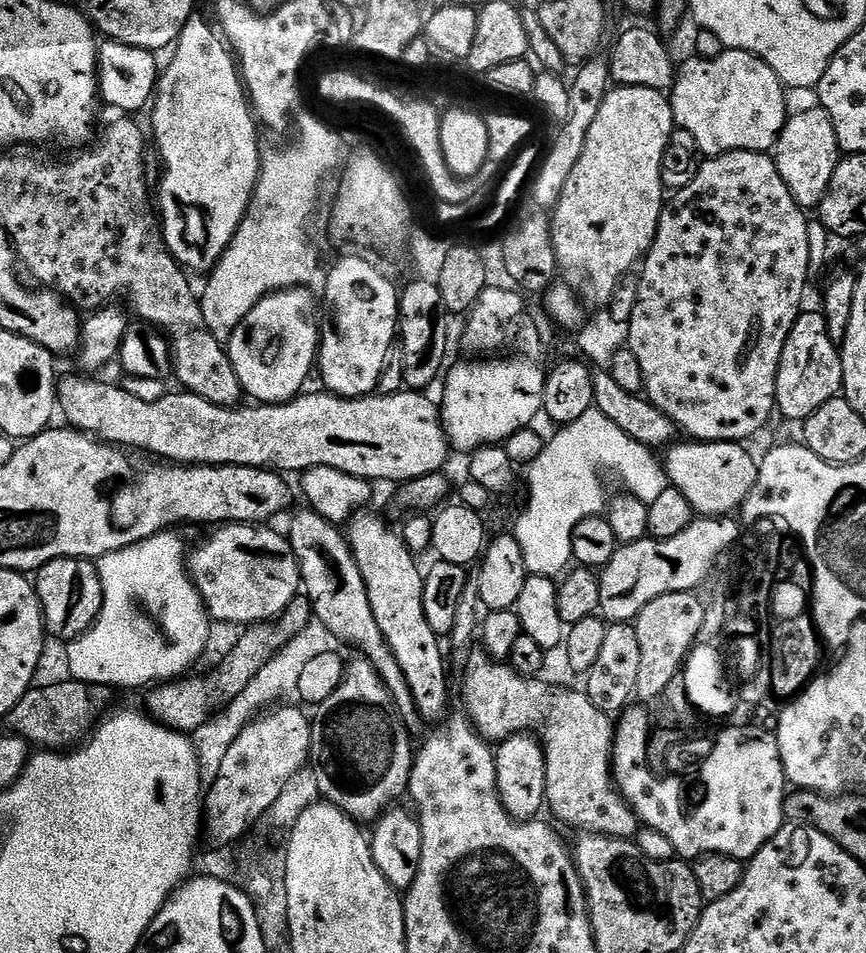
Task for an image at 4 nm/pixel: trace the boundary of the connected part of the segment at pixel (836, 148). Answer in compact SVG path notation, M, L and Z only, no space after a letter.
M820 107L797 117L788 117L780 137L776 139L774 159L778 174L782 174L782 182L786 182L797 204L805 210L819 206L830 186L830 178L834 178L834 170L842 159L842 149L834 122L830 122L830 114Z

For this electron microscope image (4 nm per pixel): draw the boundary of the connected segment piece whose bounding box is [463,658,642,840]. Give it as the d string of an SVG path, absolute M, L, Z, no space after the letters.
M483 658L484 660L476 660L472 664L472 669L464 676L464 708L472 725L476 727L477 732L489 742L501 742L506 739L510 739L511 736L516 733L523 733L525 730L536 730L534 728L540 727L544 731L542 735L542 743L545 754L545 768L546 768L546 788L545 794L547 796L547 803L552 804L552 812L561 820L564 824L569 824L572 828L581 828L581 833L587 834L593 832L599 836L616 836L620 840L632 840L636 833L640 831L642 825L636 816L635 810L625 802L623 796L614 787L614 781L612 779L612 743L616 741L616 729L614 727L614 720L609 713L600 712L598 706L594 706L594 702L590 702L587 691L580 690L580 692L571 692L568 688L556 688L552 692L552 688L548 684L543 684L543 679L529 678L526 676L520 676L513 670L511 664L507 662L501 662L493 660L491 658Z

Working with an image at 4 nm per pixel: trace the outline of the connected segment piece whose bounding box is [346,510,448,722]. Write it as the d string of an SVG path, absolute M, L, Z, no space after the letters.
M361 510L348 521L346 525L346 535L348 538L348 545L352 547L354 558L358 562L358 570L362 570L362 582L366 582L366 594L370 598L370 610L374 610L374 618L378 618L378 626L382 626L382 634L386 638L386 642L390 646L390 650L394 654L394 658L398 660L398 666L402 668L402 674L406 674L406 682L410 686L410 694L416 703L416 710L420 714L421 721L428 722L428 720L436 720L432 722L440 722L445 719L448 706L448 672L444 669L444 652L440 649L441 637L437 635L434 630L430 628L426 620L426 610L423 609L423 592L425 573L416 565L417 557L404 545L404 537L399 531L396 532L392 528L388 528L388 524L376 512L368 512L369 510Z

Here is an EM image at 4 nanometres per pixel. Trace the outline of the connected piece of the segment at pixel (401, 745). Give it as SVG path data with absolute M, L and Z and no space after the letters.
M355 658L356 660L348 660L344 669L344 679L340 685L325 701L321 704L315 705L314 715L311 717L312 722L312 755L310 757L310 767L313 772L317 774L318 778L318 790L321 797L327 803L334 805L335 808L340 808L345 814L352 817L357 822L369 822L377 821L382 815L384 815L387 809L390 809L397 803L396 800L401 795L402 797L408 790L408 779L412 773L412 762L414 759L414 744L412 748L412 740L410 737L410 729L404 725L404 719L401 718L400 712L396 709L396 703L390 698L390 694L386 690L386 686L382 682L382 678L378 678L378 674L374 670L374 666L369 660L363 658Z

